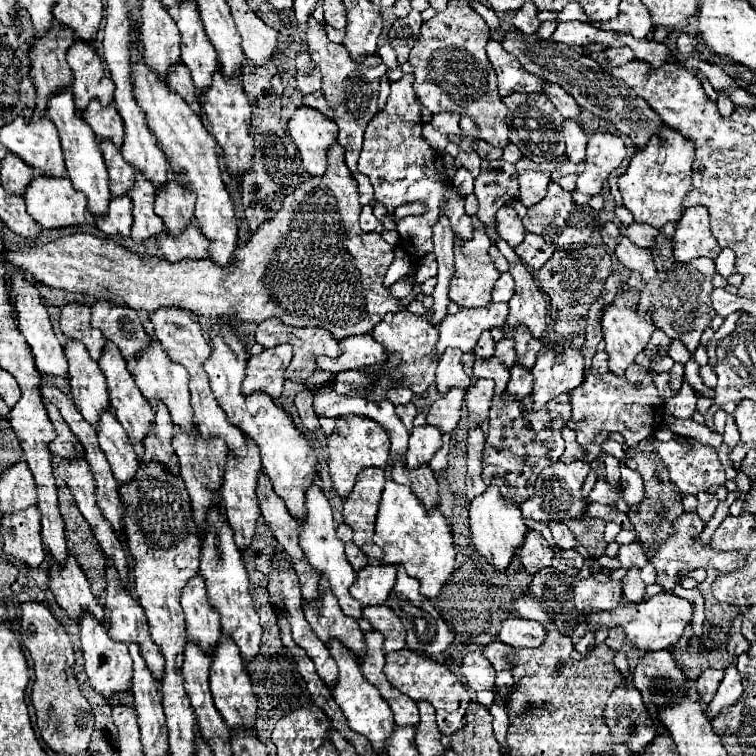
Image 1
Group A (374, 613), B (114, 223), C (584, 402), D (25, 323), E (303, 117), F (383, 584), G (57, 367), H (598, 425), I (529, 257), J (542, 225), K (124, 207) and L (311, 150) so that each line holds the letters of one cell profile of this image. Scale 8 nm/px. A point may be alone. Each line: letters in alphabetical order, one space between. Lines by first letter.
A
B K
C H
D G
E L
F
I
J

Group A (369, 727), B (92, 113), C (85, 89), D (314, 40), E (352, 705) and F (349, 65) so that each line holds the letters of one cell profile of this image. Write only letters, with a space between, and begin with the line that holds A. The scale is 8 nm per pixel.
A E
B
C
D F

